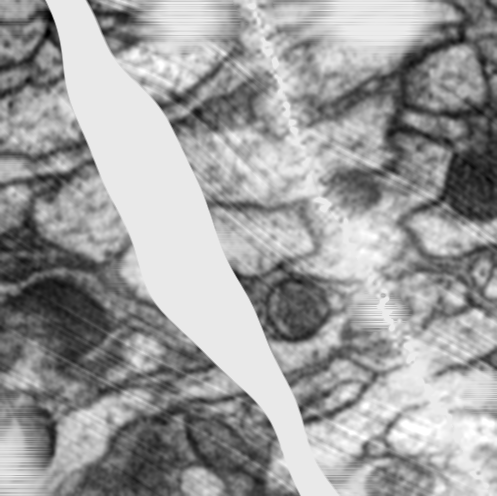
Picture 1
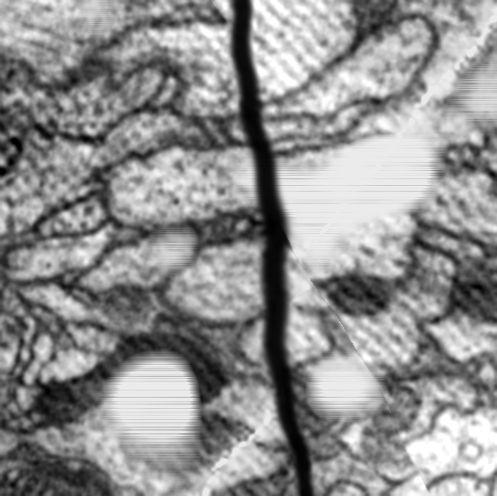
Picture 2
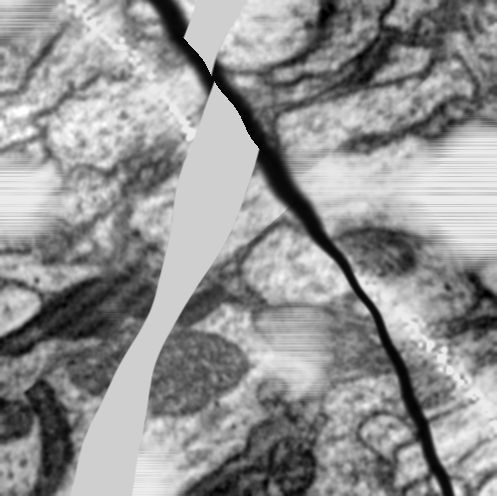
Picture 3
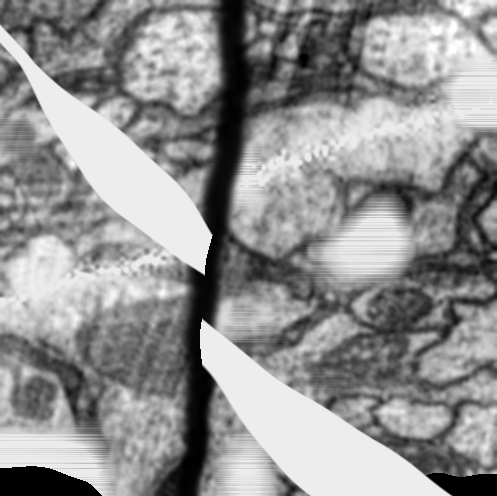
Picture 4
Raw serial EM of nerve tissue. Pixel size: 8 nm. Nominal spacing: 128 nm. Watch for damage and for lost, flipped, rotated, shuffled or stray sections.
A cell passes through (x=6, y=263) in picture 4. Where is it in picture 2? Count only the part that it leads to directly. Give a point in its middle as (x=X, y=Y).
(x=69, y=365)

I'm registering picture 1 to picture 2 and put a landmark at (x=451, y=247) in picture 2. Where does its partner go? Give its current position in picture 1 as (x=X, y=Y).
(x=459, y=134)

